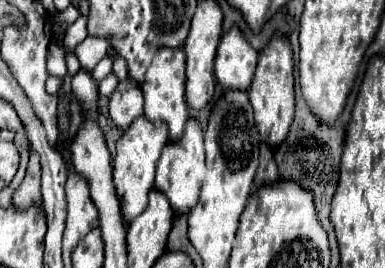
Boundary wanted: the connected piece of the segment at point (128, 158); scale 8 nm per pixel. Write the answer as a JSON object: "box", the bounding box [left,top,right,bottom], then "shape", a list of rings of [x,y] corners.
{"box":[113,116,169,222],"shape":[[[139,116],[117,140],[117,154],[113,162],[113,182],[121,202],[123,220],[131,222],[135,216],[147,208],[147,194],[155,182],[155,166],[161,156],[161,146],[167,142],[169,130],[165,122],[151,122],[145,116]]]}

